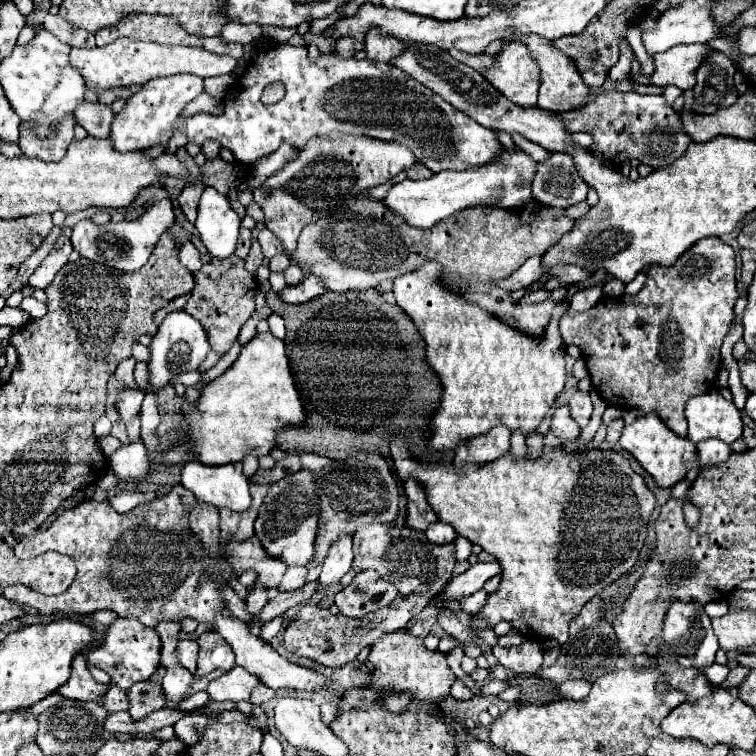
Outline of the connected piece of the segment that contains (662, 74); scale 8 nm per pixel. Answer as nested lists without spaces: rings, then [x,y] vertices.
[[[678,44],[672,50],[656,54],[656,72],[650,76],[654,86],[678,86],[690,90],[696,84],[698,66],[710,56],[714,48],[710,44]]]

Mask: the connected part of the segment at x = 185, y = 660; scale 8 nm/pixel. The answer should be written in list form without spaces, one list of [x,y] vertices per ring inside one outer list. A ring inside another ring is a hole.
[[[182,640],[178,644],[178,656],[184,668],[196,672],[196,656],[198,656],[198,642],[196,640]]]

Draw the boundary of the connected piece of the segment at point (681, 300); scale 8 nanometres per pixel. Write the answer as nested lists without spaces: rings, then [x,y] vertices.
[[[708,238],[708,240],[700,240],[700,244],[694,244],[676,264],[676,268],[672,268],[672,272],[664,272],[664,268],[660,266],[650,266],[648,268],[648,274],[646,274],[646,284],[644,288],[638,292],[638,296],[632,296],[632,298],[622,298],[622,300],[614,300],[614,302],[600,302],[596,304],[594,308],[590,308],[588,312],[582,312],[582,314],[574,314],[572,310],[562,316],[560,320],[560,334],[562,334],[562,340],[564,344],[576,344],[580,350],[582,350],[582,356],[586,360],[586,366],[588,366],[588,372],[590,372],[590,380],[594,384],[594,390],[598,390],[598,394],[602,396],[602,400],[608,404],[608,406],[618,406],[618,408],[636,408],[640,410],[640,414],[658,414],[660,420],[672,430],[676,432],[678,436],[686,436],[686,430],[688,430],[688,424],[686,424],[686,418],[684,418],[684,406],[686,406],[686,400],[690,396],[698,396],[698,394],[704,394],[704,392],[710,392],[716,388],[716,376],[718,376],[718,370],[720,370],[720,346],[722,346],[722,340],[730,328],[730,322],[732,322],[732,316],[734,316],[734,304],[738,300],[738,292],[736,292],[736,278],[734,278],[734,272],[736,272],[736,260],[734,260],[734,250],[724,244],[720,238]]]

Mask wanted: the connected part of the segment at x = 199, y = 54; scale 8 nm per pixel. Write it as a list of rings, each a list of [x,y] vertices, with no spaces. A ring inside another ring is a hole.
[[[118,38],[102,48],[72,48],[70,50],[70,64],[80,70],[80,74],[86,80],[88,90],[94,94],[100,94],[104,90],[116,88],[116,86],[132,86],[132,84],[144,84],[152,78],[160,76],[172,76],[172,74],[196,74],[200,78],[208,76],[222,76],[232,74],[238,66],[236,58],[230,56],[218,56],[212,52],[206,52],[202,48],[190,48],[190,46],[164,46],[164,44],[152,44],[152,42],[138,42],[130,38]]]

